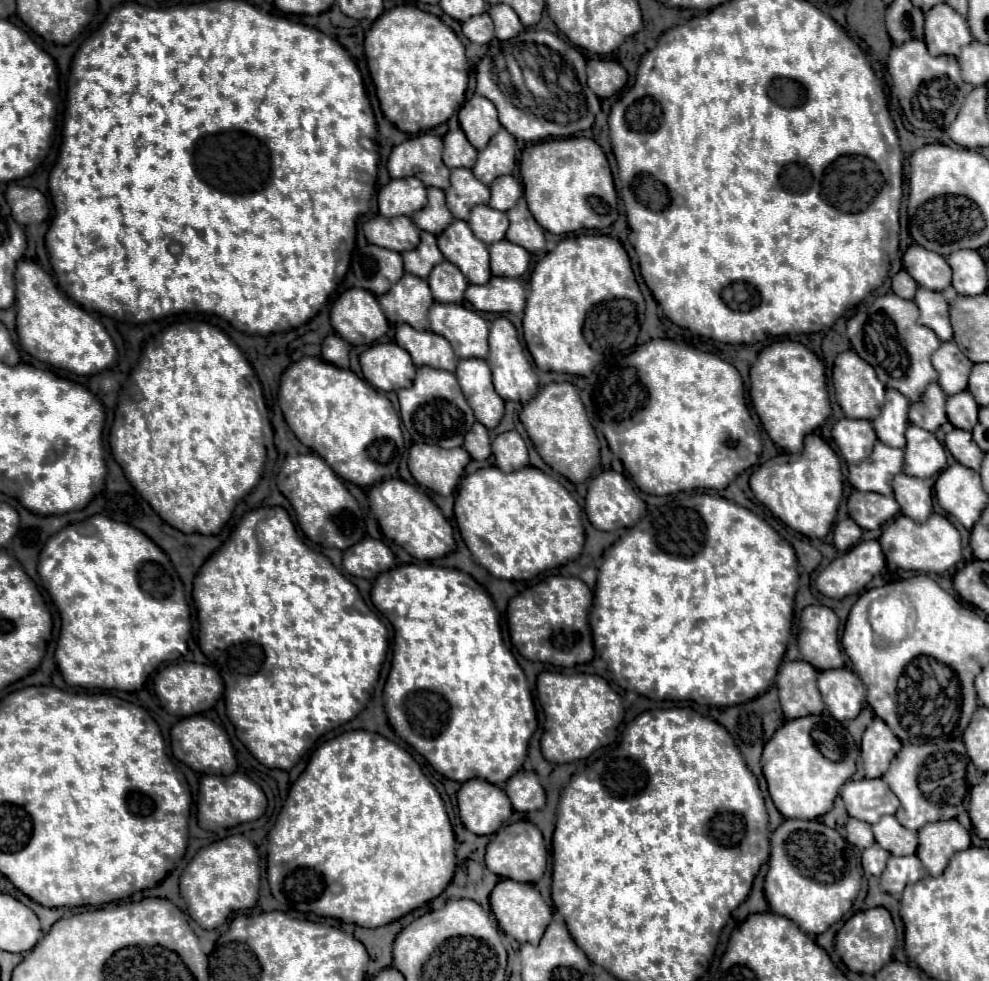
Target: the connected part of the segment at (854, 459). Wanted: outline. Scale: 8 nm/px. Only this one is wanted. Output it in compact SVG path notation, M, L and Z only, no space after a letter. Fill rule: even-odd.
M842 418L832 428L832 438L848 464L858 464L870 456L876 432L868 420Z

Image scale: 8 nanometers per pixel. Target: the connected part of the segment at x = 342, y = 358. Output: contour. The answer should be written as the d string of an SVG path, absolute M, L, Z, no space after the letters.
M330 334L322 342L322 358L338 368L348 368L348 350L350 346L342 342L336 334Z

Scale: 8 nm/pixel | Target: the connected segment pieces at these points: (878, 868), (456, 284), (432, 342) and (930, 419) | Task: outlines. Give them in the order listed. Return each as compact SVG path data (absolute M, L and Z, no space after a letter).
M874 844L862 852L862 868L866 874L880 876L882 870L886 868L888 858L890 858L890 854L884 848L880 848L878 844Z
M446 260L434 266L434 270L428 276L428 284L434 300L440 304L462 304L468 286L462 272Z
M400 324L396 328L396 344L402 346L414 366L430 366L454 372L456 370L456 354L446 338L434 332L418 332L410 324Z
M932 382L922 394L922 398L910 404L910 424L934 432L948 422L944 408L946 408L946 394L942 394L942 388L936 382Z

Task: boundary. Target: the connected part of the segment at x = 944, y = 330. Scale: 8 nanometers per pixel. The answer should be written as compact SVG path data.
M920 286L914 302L918 304L918 310L920 310L918 322L922 326L928 326L930 330L934 330L942 342L952 340L952 326L950 326L950 318L948 318L948 302L944 300L942 292L932 292L932 290L926 290Z

